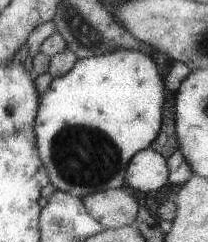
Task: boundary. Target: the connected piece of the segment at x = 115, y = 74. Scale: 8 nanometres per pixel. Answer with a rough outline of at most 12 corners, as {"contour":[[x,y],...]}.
{"contour":[[135,49],[78,58],[35,115],[51,183],[125,185],[165,80]]}

